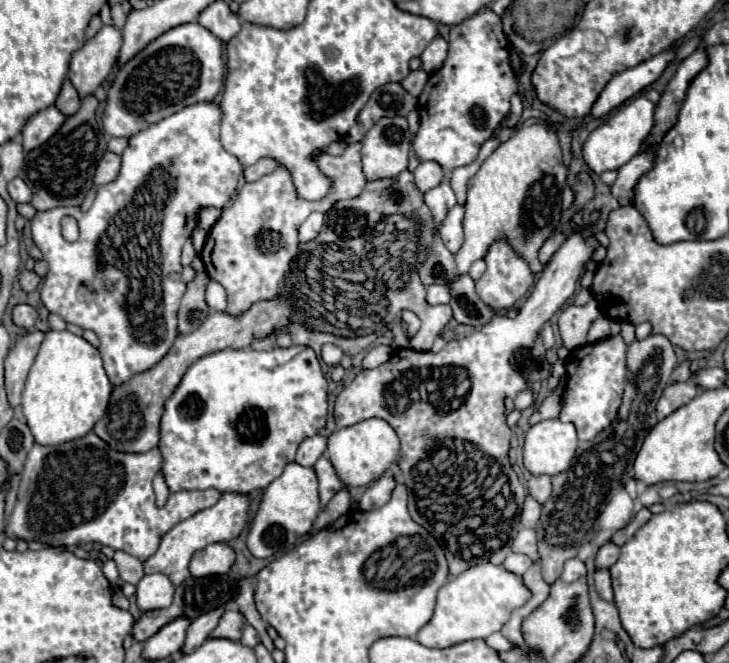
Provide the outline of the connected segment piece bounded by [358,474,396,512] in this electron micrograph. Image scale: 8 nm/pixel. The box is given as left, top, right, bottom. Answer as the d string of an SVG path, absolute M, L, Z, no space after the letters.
M386 474L382 478L378 478L376 482L372 482L366 492L362 494L360 502L358 502L358 508L362 512L370 512L370 510L376 510L380 506L384 506L388 500L390 500L390 494L392 494L392 488L394 488L394 476Z

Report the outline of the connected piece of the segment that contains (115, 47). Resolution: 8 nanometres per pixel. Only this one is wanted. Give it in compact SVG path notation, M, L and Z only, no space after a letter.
M102 26L102 30L86 40L86 44L74 52L70 60L68 78L72 86L86 98L86 94L94 94L94 90L106 80L110 74L114 60L122 46L122 34L114 26Z

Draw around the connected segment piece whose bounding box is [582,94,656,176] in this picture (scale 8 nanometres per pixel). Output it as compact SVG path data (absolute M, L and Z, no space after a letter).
M640 94L640 96L632 98L628 104L624 104L606 124L598 126L588 136L588 140L584 142L584 148L582 148L582 156L584 156L584 162L588 164L588 168L600 176L606 170L618 170L632 156L636 156L640 142L650 134L650 130L654 126L654 110L656 110L656 104L650 102L644 94Z

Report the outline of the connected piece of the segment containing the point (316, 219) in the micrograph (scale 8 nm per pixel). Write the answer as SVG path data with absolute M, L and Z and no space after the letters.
M312 212L312 214L304 220L304 224L300 226L300 242L310 242L310 240L314 240L314 238L320 234L322 224L324 224L324 216L322 216L320 212Z

